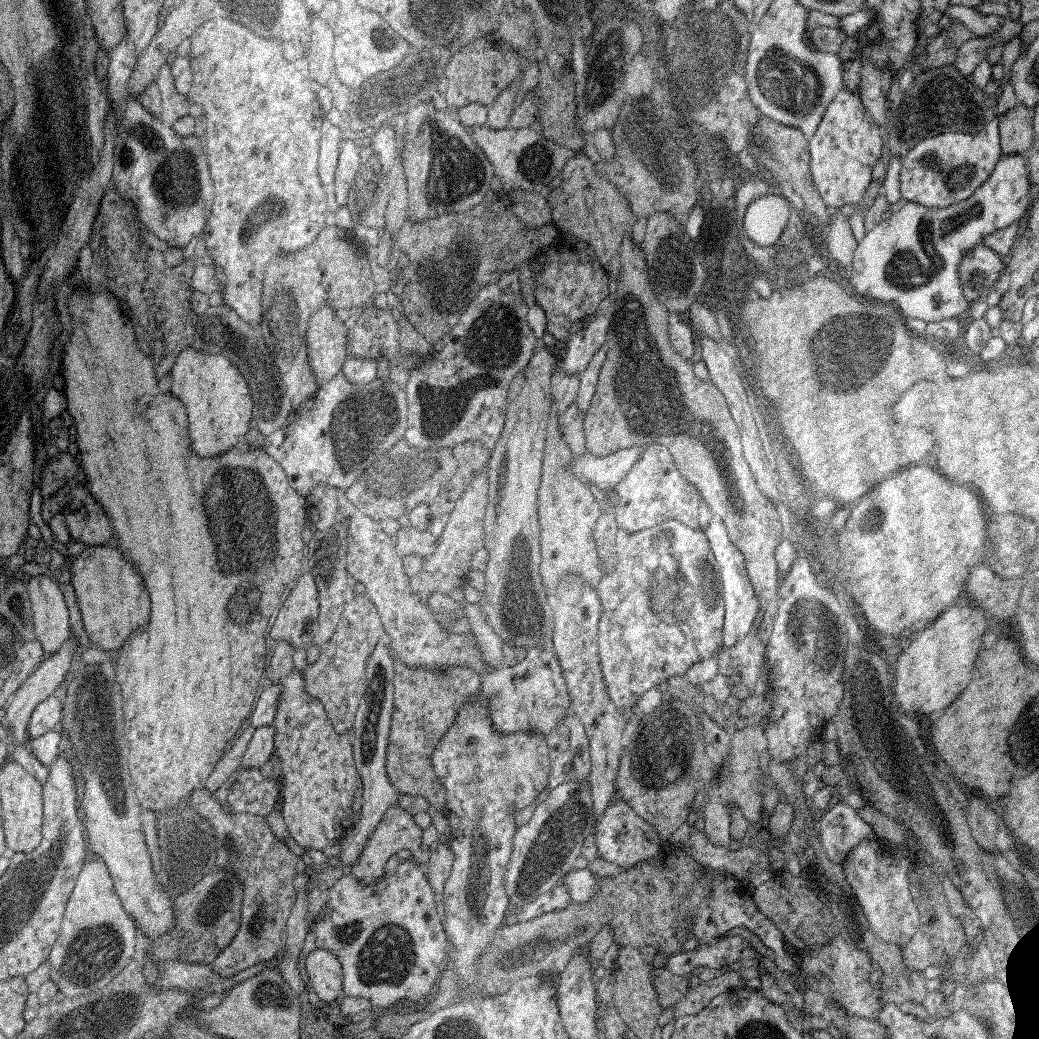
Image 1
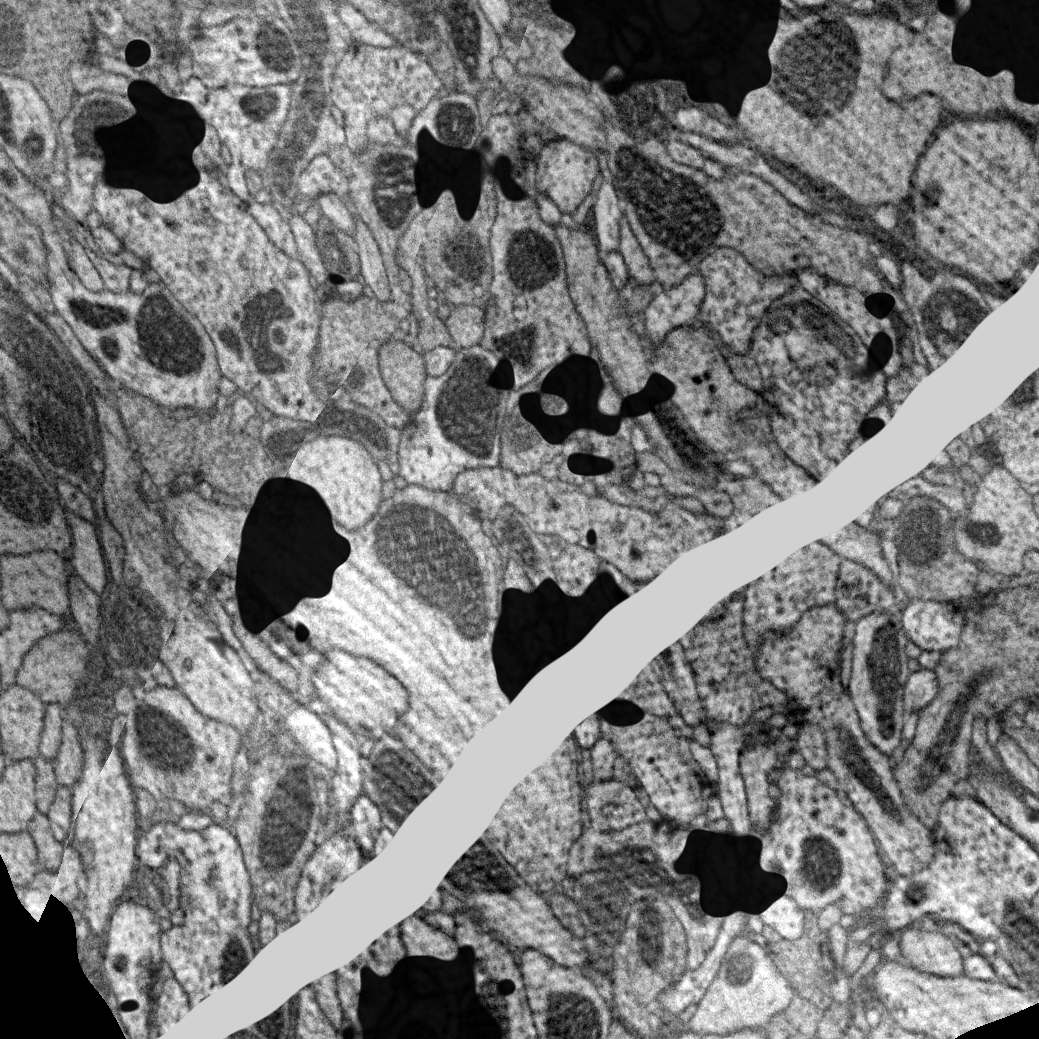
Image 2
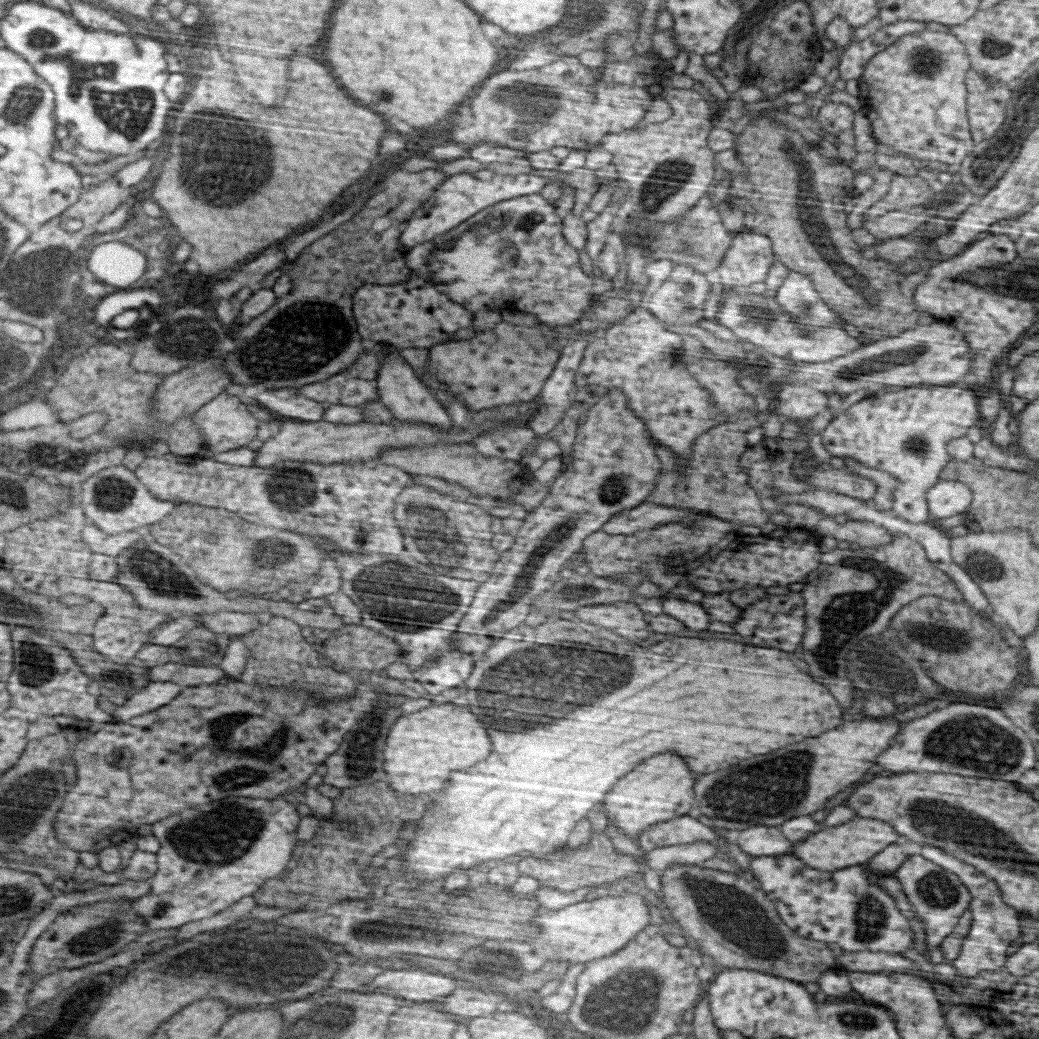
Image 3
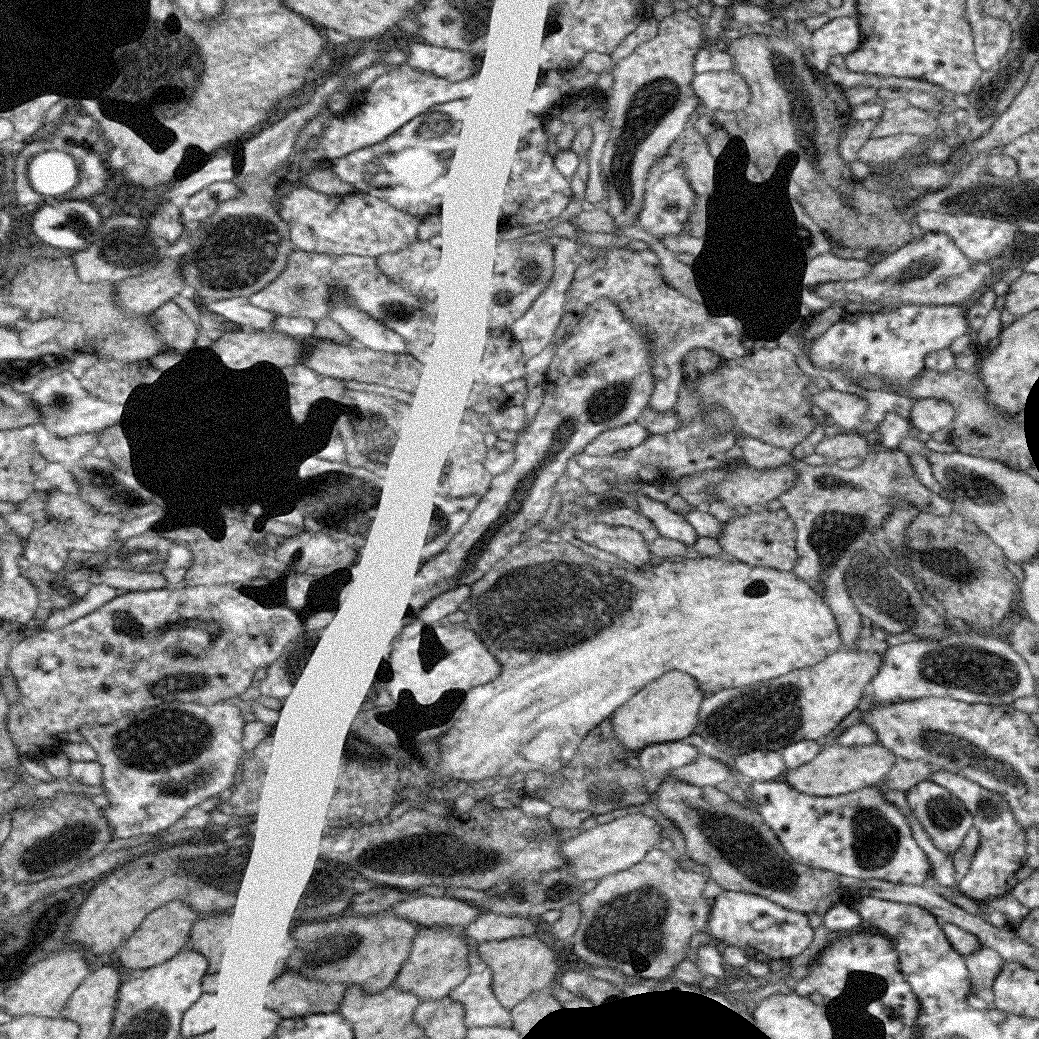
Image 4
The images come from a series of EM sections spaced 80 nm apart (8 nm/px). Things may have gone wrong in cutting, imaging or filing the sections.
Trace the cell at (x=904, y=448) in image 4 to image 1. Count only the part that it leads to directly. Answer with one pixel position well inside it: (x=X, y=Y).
(x=263, y=1012)

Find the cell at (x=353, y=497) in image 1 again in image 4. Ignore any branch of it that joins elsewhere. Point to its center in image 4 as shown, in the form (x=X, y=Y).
(x=382, y=436)

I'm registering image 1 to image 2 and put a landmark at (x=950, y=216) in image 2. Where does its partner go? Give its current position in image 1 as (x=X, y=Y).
(x=867, y=553)

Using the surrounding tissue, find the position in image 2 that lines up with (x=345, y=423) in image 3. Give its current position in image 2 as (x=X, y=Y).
(x=611, y=285)

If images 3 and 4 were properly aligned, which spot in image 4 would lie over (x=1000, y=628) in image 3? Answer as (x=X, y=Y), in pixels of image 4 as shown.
(x=988, y=548)

